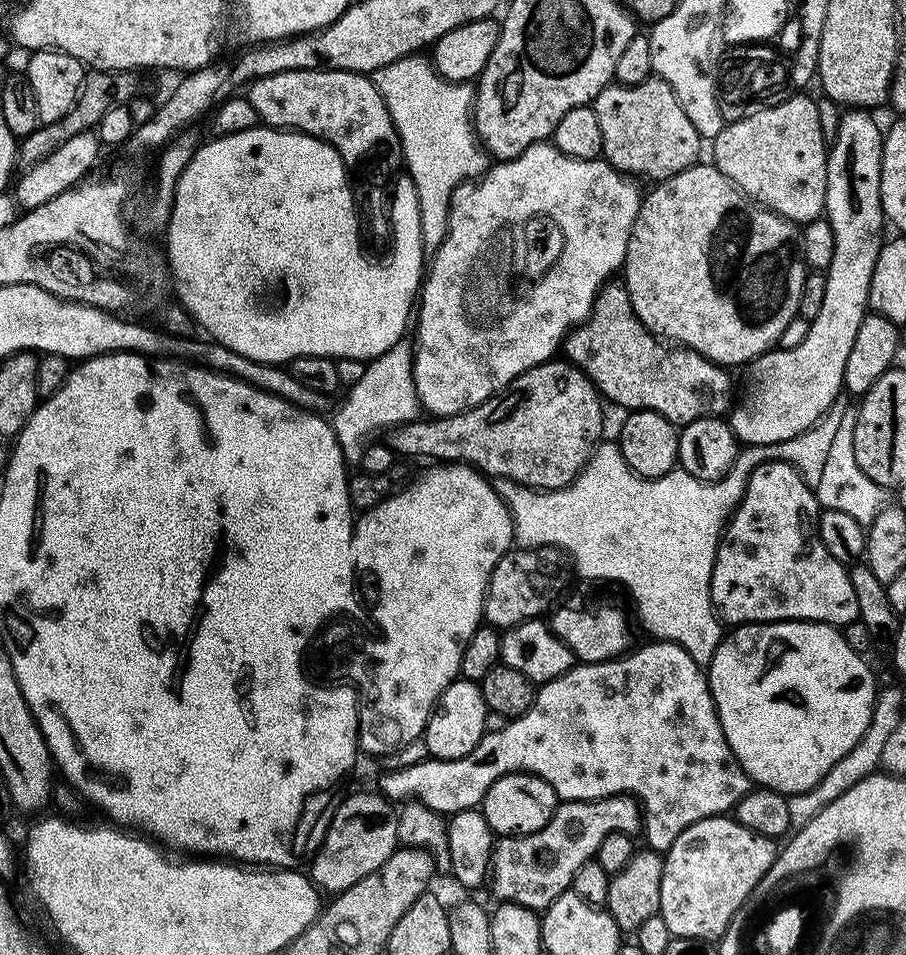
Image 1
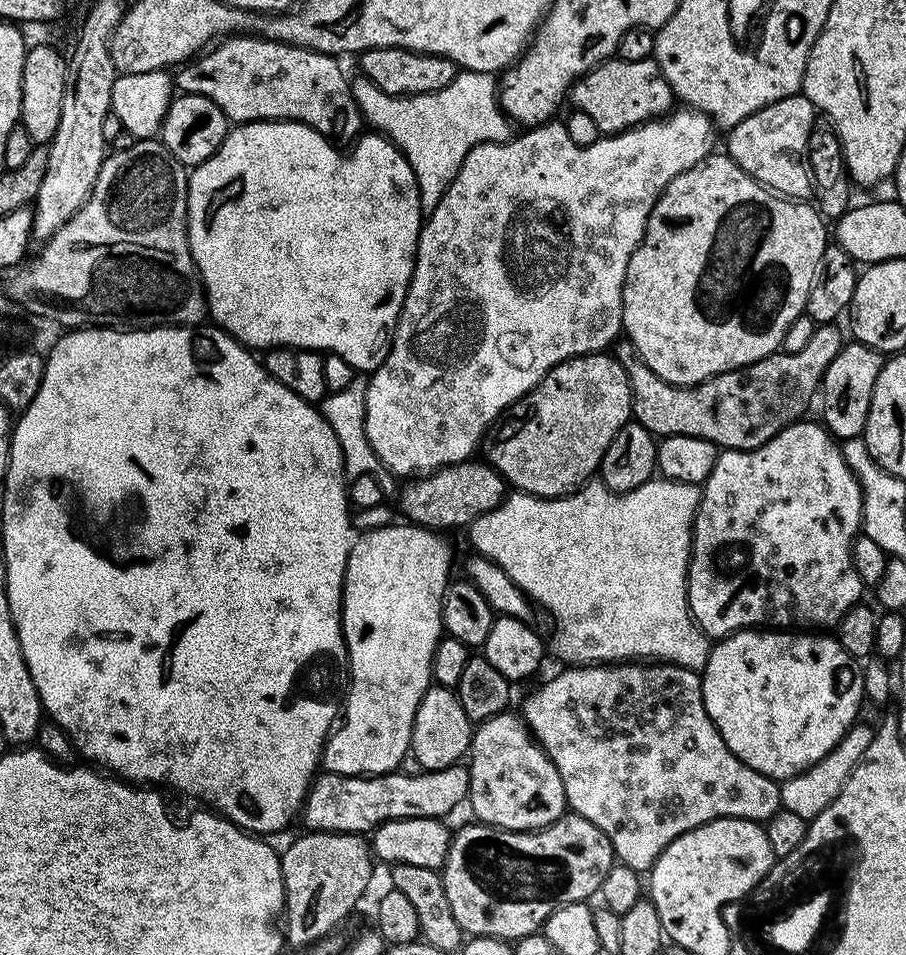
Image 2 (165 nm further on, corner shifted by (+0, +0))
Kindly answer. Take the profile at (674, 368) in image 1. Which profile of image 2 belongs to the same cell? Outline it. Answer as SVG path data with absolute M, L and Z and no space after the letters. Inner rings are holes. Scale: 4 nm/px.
M836 324L819 325L816 332L810 338L810 342L806 342L806 346L802 346L802 350L798 350L797 352L785 352L783 350L771 352L771 354L766 358L762 358L758 362L749 364L746 368L732 368L728 372L723 372L717 376L711 376L708 380L703 380L701 384L691 384L689 388L666 382L658 375L658 373L654 370L650 370L649 366L646 366L633 351L632 343L627 338L621 339L619 343L615 345L614 356L619 360L622 367L625 368L625 372L629 378L629 384L632 387L632 416L634 417L635 423L640 424L644 429L646 429L646 431L651 432L653 436L657 438L663 438L666 436L706 438L706 442L714 442L717 449L720 450L727 450L730 448L733 448L734 450L754 450L758 446L765 444L770 438L774 438L786 426L795 424L797 420L801 419L801 417L807 413L804 411L807 410L808 403L812 400L812 395L817 395L817 393L820 392L820 383L824 380L826 366L830 366L830 362L834 362L835 356L839 354L844 345L844 338L842 338L842 332L839 328L840 327Z

